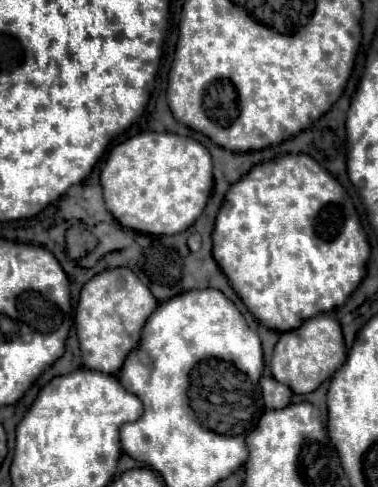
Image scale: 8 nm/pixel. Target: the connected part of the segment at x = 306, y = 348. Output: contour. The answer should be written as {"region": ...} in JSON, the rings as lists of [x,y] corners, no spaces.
{"region":[[[328,314],[314,316],[306,320],[300,328],[284,332],[274,348],[274,356],[270,362],[272,376],[282,384],[288,384],[296,394],[310,394],[314,392],[324,380],[328,380],[340,364],[346,360],[346,344],[342,338],[342,328],[338,320]]]}

